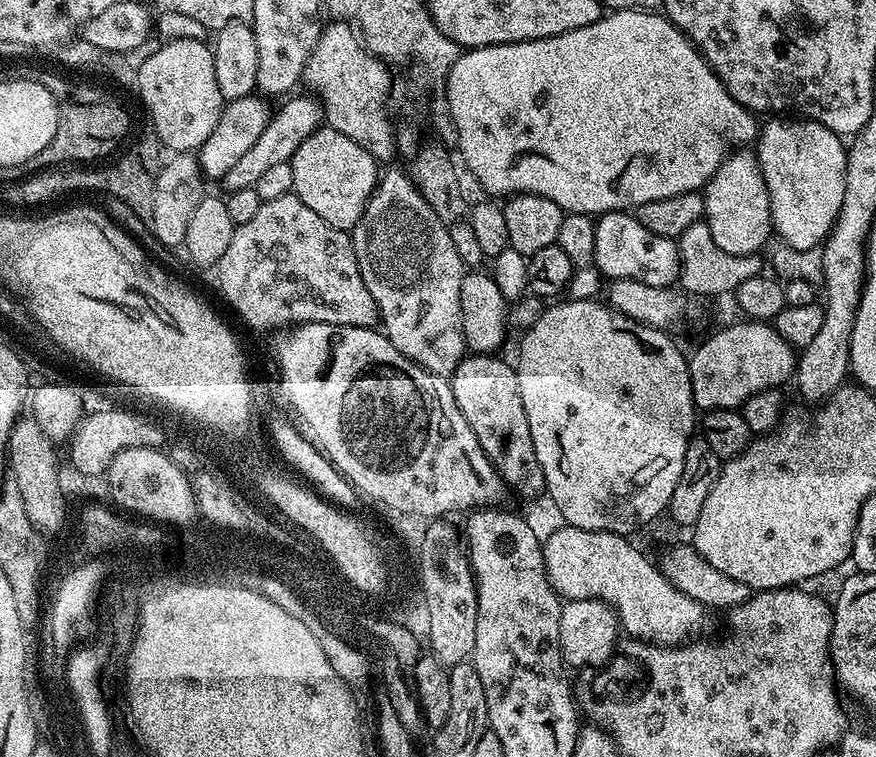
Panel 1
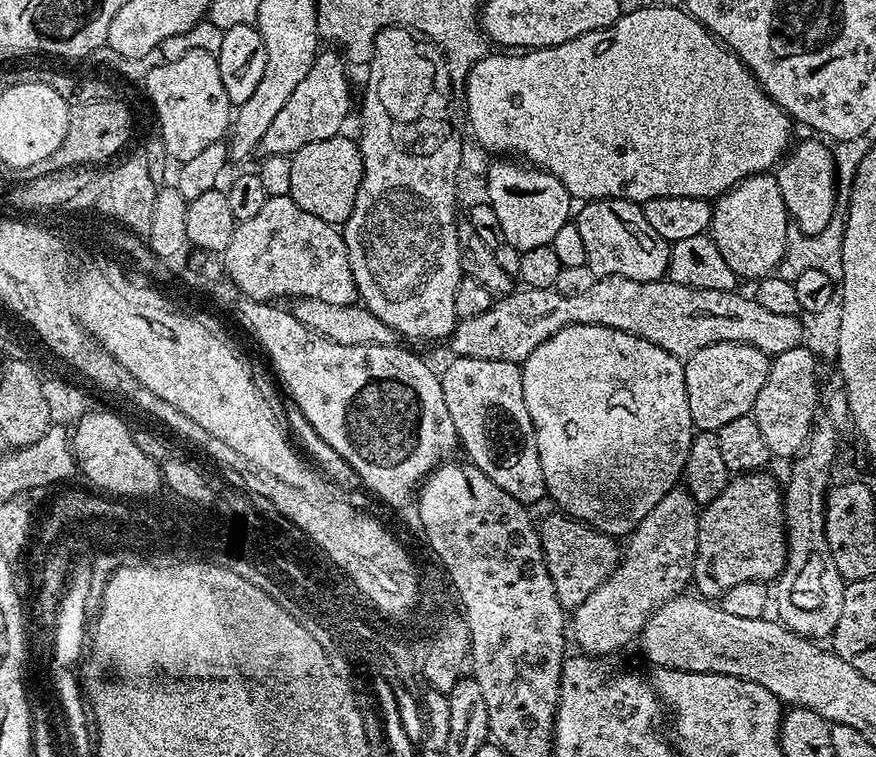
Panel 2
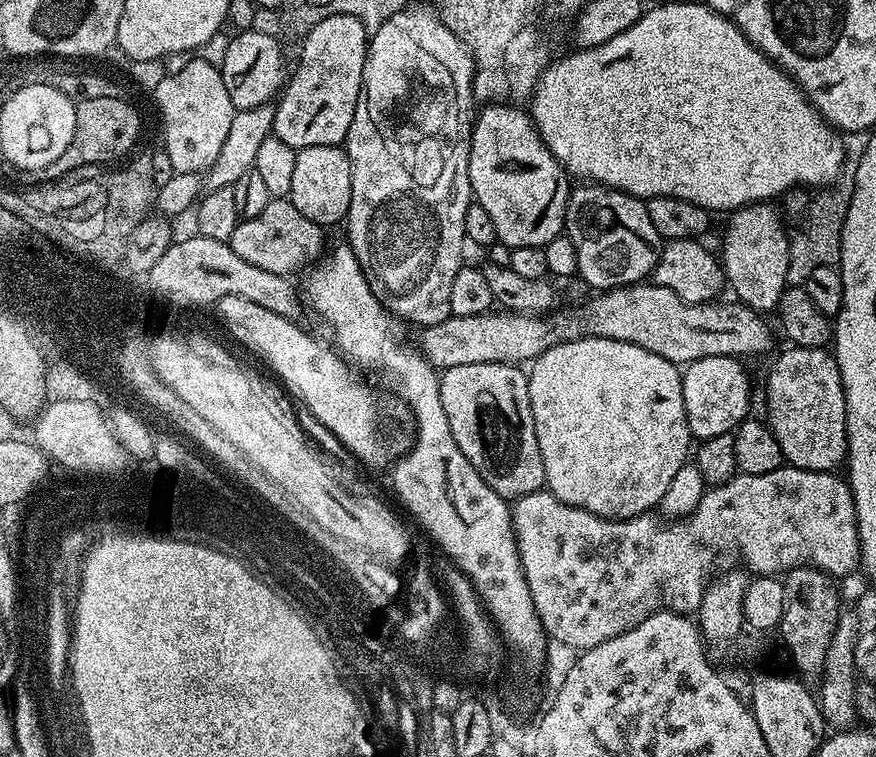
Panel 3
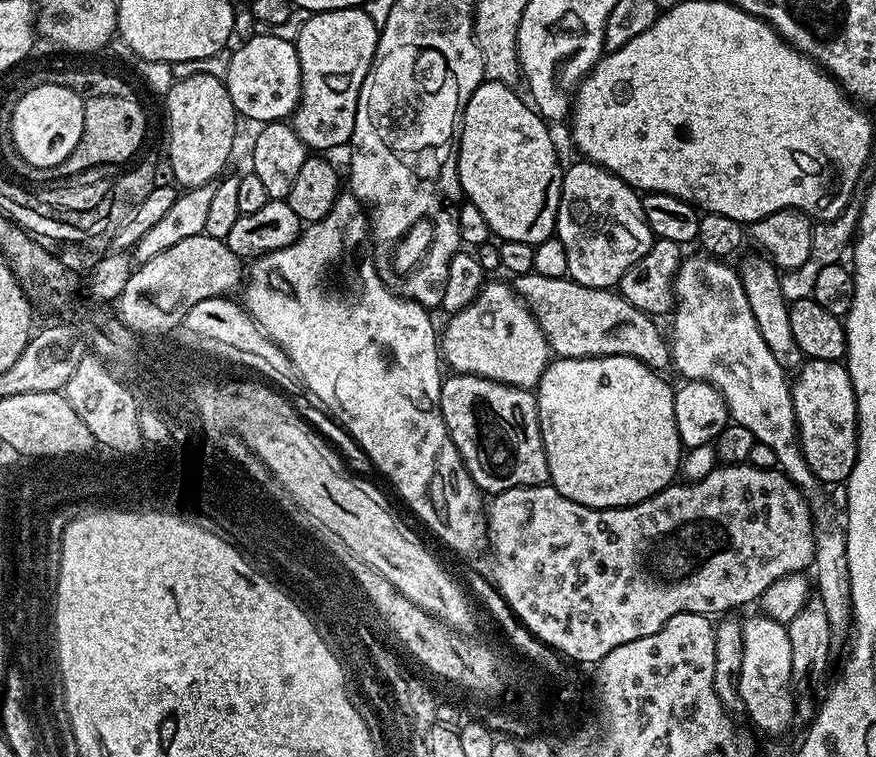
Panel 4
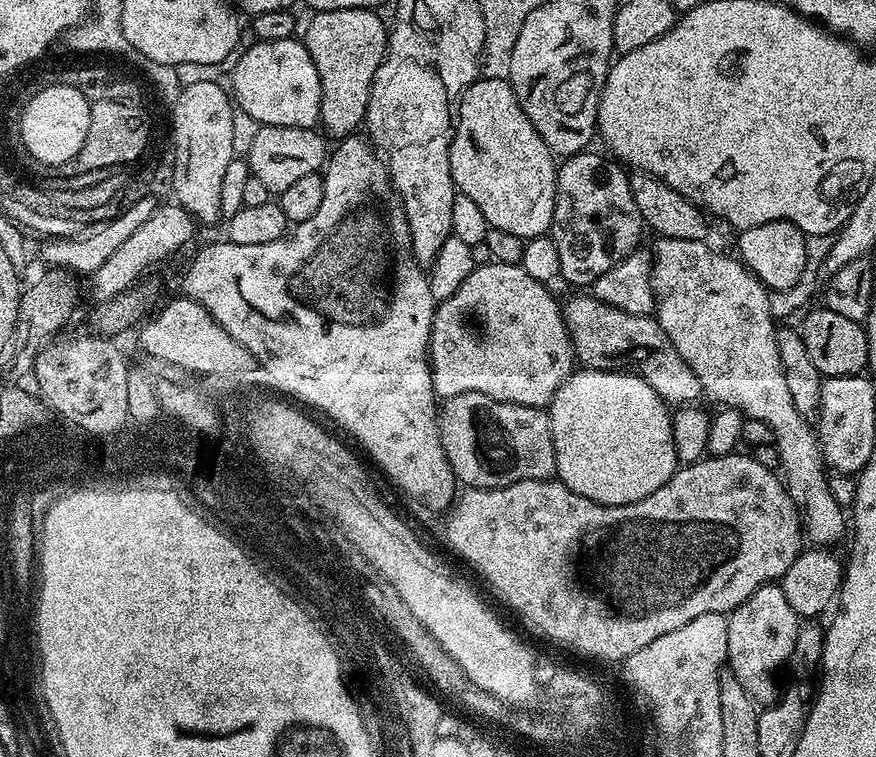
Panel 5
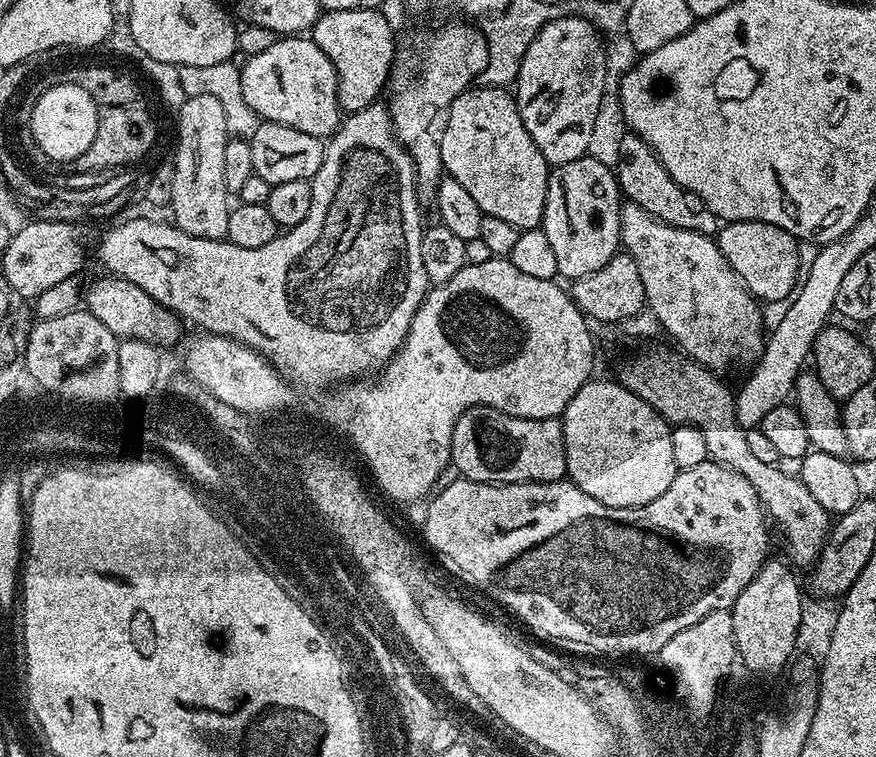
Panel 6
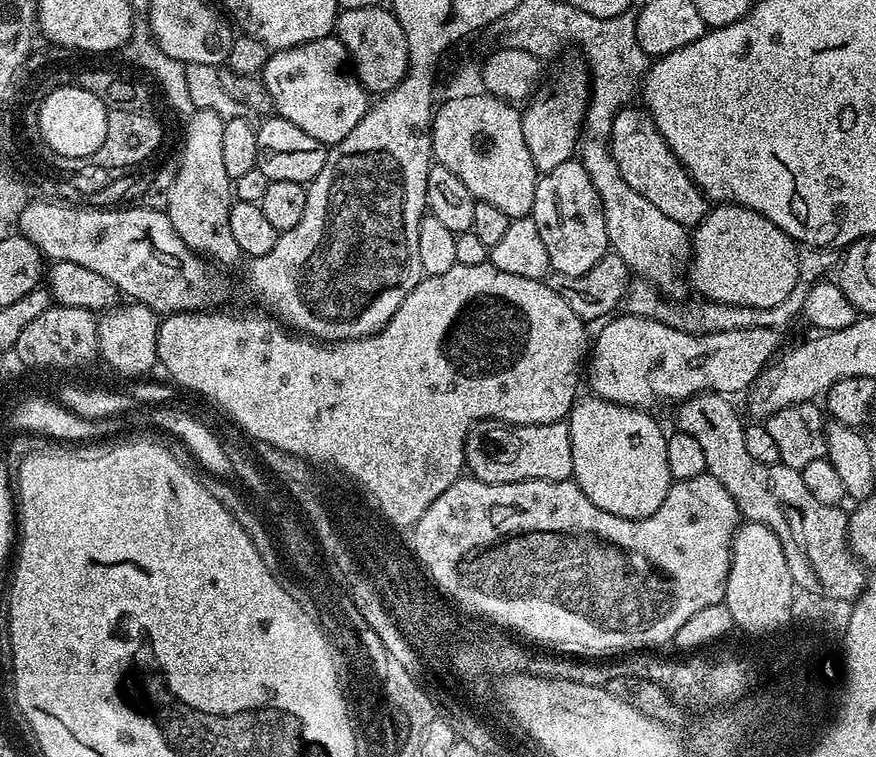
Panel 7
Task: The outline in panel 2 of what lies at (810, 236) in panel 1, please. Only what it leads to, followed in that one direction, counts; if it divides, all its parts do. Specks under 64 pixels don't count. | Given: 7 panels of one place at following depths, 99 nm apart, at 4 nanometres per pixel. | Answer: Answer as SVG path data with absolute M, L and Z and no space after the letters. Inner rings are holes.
M812 139L816 140L804 140L800 145L797 143L774 172L791 223L805 236L821 232L836 209L836 162L831 147L823 139Z

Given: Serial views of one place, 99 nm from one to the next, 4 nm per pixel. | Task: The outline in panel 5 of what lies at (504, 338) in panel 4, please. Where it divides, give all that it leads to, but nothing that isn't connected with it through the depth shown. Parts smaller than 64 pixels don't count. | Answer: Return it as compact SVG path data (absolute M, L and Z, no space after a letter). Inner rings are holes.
M481 264L458 286L456 294L450 294L450 298L439 301L436 312L432 315L432 333L428 343L428 359L432 365L432 385L436 388L436 395L440 398L466 394L467 392L481 392L498 402L510 402L511 404L521 404L531 408L547 409L551 404L554 394L568 380L574 371L574 349L572 347L572 336L568 333L568 324L564 321L561 301L556 301L552 297L553 289L549 285L538 282L526 274L526 270L519 264Z

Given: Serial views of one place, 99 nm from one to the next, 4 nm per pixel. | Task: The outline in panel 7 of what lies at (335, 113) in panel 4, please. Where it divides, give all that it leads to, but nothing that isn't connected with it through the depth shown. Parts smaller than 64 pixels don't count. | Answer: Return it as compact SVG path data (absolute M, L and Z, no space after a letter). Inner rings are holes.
M387 7L343 9L336 17L334 32L344 44L356 79L360 81L365 92L383 94L394 90L394 86L402 82L408 72L406 34L402 34L398 18Z

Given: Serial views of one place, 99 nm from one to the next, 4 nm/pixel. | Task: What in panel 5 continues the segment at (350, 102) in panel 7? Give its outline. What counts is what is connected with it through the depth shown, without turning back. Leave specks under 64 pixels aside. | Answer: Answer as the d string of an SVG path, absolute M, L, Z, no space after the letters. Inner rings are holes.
M299 39L252 42L248 49L241 51L230 77L230 92L239 111L250 114L262 126L316 128L319 125L322 82L314 58L310 58Z

